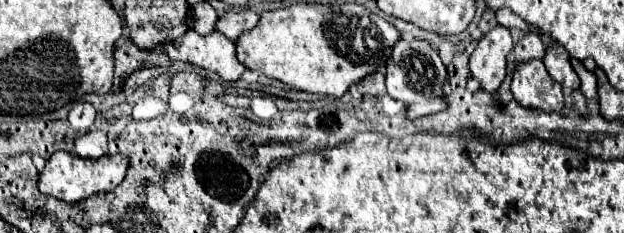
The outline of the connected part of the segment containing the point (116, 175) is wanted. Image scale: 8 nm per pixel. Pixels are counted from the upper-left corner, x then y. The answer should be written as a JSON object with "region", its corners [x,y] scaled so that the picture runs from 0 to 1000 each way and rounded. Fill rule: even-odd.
{"region":[[[93,644],[77,678],[71,730],[64,738],[61,815],[74,841],[87,841],[103,867],[128,867],[128,858],[138,858],[151,833],[170,833],[170,824],[179,824],[199,773],[202,730],[205,730],[205,695],[208,687],[199,661],[163,670],[157,687],[144,687],[144,678],[128,678],[122,661]]]}

